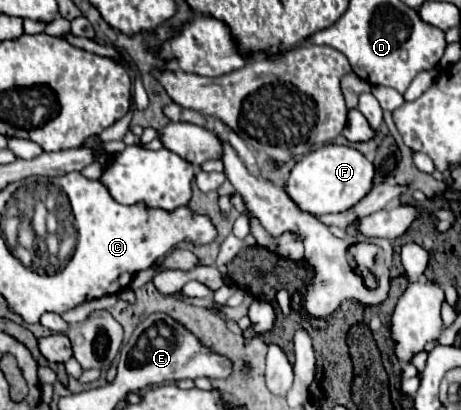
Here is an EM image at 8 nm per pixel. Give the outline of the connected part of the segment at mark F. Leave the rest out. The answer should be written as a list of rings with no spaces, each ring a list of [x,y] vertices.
[[[329,144],[309,152],[293,166],[289,180],[285,184],[285,192],[301,212],[313,216],[321,216],[329,212],[345,212],[371,190],[373,176],[375,176],[373,164],[359,150],[349,146]]]

